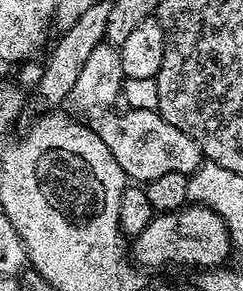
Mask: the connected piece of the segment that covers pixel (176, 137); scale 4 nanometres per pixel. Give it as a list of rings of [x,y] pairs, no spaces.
[[[139,108],[124,110],[120,115],[111,115],[115,113],[100,114],[97,130],[101,141],[105,141],[105,145],[109,145],[109,153],[113,153],[117,165],[121,165],[128,180],[138,181],[145,185],[150,179],[161,177],[164,173],[185,173],[190,176],[204,162],[203,150],[199,148],[197,141],[193,141],[193,137],[181,133],[181,129],[177,129],[177,125],[169,125],[169,121],[165,121],[165,117],[161,117],[158,110]]]

